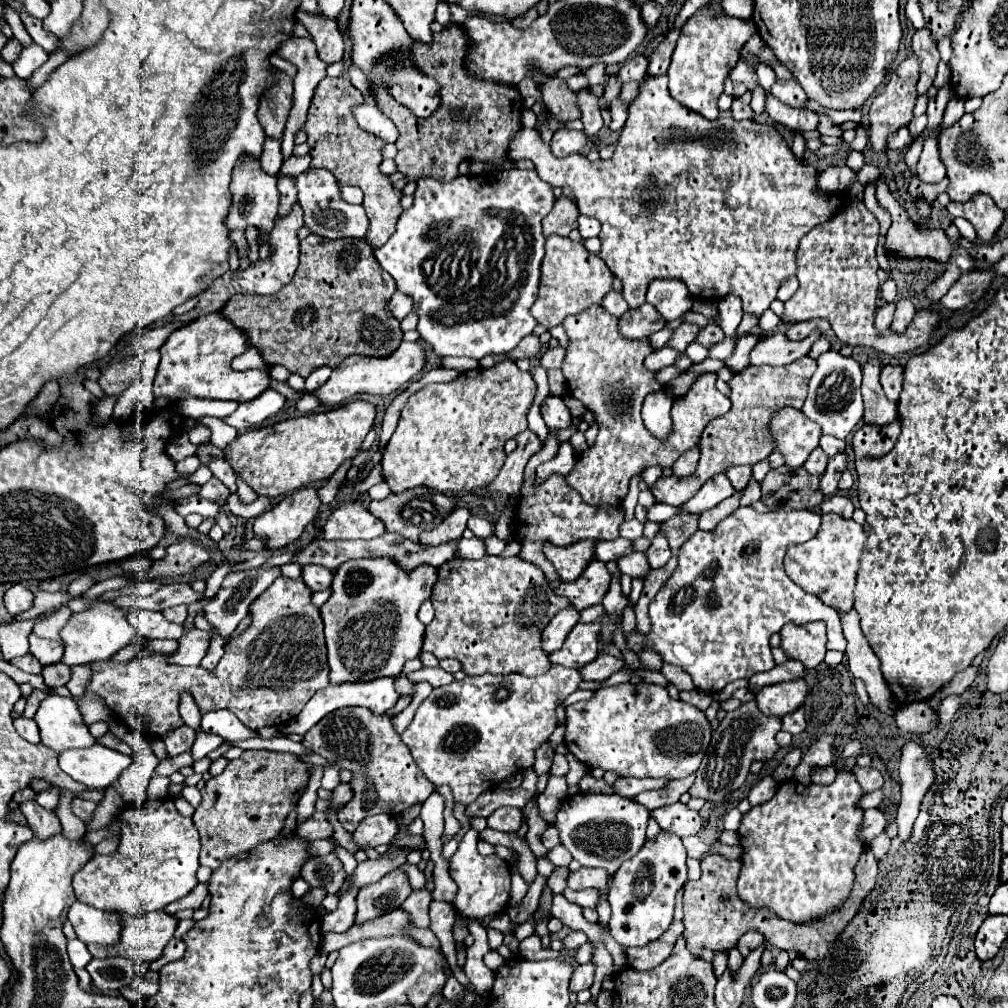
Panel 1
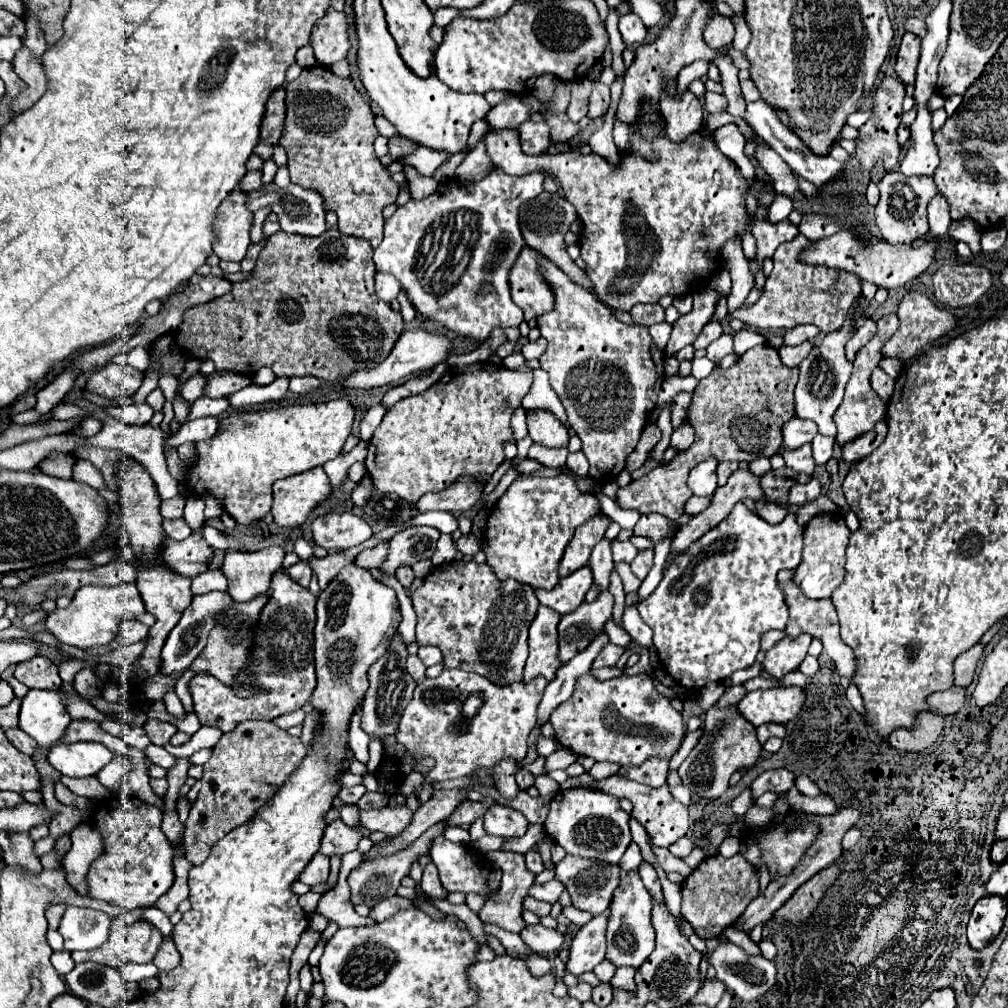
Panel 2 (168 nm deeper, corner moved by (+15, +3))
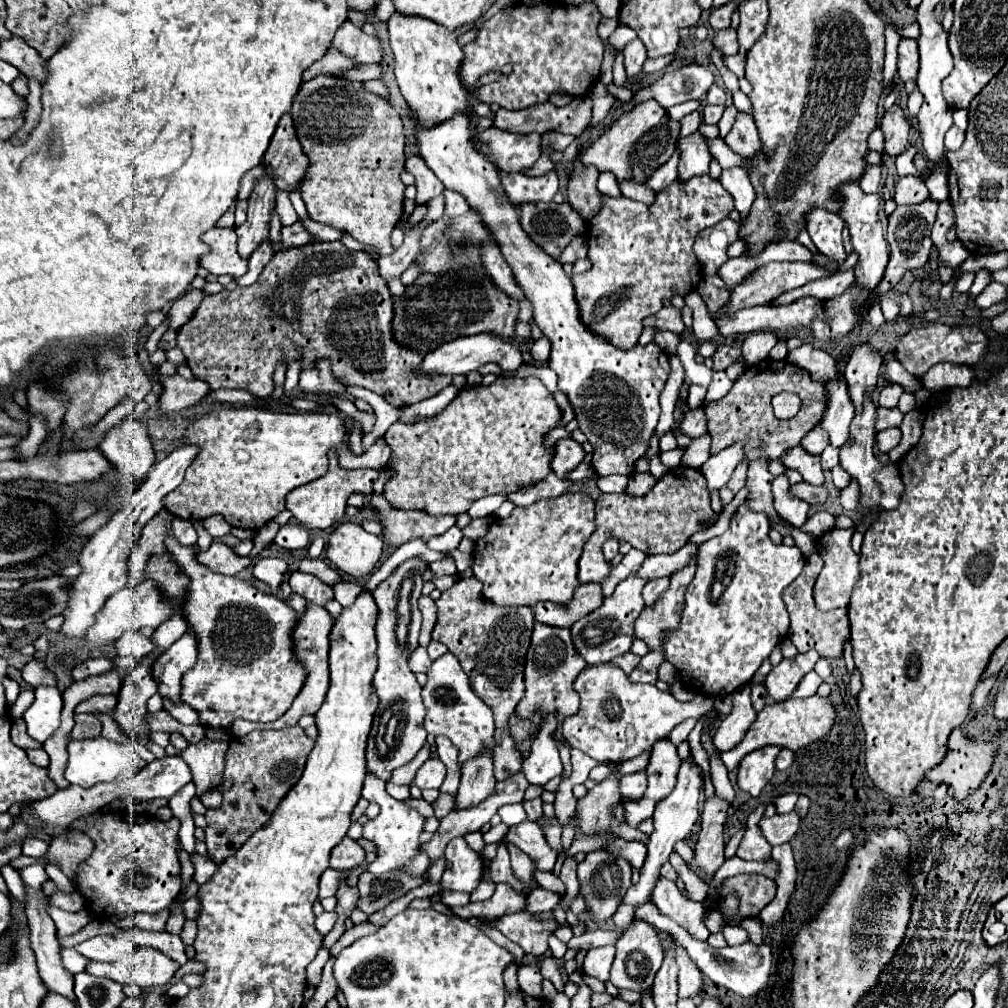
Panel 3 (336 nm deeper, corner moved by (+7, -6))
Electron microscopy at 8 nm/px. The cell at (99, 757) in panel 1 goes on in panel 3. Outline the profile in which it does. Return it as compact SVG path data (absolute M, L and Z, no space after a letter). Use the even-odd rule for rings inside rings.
M105 737L71 741L67 745L67 753L69 759L65 767L65 779L81 787L113 781L121 773L127 773L129 767L133 769L135 761L141 761L139 757L127 753L121 743L109 741Z

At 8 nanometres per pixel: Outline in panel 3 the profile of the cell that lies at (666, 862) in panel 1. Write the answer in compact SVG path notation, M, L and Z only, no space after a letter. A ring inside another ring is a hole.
M635 919L631 927L625 929L617 939L617 955L611 967L611 983L619 989L633 989L633 991L651 989L653 977L659 971L661 961L663 961L663 947L657 929L643 919Z

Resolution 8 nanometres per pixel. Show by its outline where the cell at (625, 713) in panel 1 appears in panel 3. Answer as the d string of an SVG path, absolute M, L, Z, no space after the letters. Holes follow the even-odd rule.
M601 663L587 667L577 679L575 689L581 697L579 711L567 717L561 725L563 739L593 757L599 763L623 763L643 753L651 753L653 745L661 739L669 739L671 731L685 719L699 719L713 709L713 697L697 695L693 701L681 703L671 693L659 691L655 685L631 683L627 675L611 665Z

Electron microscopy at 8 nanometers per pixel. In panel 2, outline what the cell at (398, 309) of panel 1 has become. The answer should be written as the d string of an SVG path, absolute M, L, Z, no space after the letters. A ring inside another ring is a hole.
M377 272L375 274L375 292L385 302L391 302L399 294L399 282L393 282L391 276L387 276L383 272Z

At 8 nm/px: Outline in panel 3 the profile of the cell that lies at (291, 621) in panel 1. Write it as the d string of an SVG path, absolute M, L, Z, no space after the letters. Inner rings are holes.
M307 603L303 615L299 615L297 625L293 627L293 633L291 633L295 659L297 659L297 663L303 665L303 669L307 671L305 685L301 687L299 695L295 697L293 705L289 707L289 711L287 711L283 717L279 717L277 721L271 721L271 723L253 723L253 721L237 719L237 721L233 721L233 725L229 727L229 733L231 733L233 737L243 737L243 735L247 735L247 733L253 731L253 729L285 729L285 727L297 725L297 721L299 721L303 715L315 715L315 713L317 713L317 709L321 707L321 703L323 703L323 699L325 699L327 687L329 687L329 663L327 663L327 653L329 653L329 631L331 631L331 625L333 625L333 617L327 613L325 607Z

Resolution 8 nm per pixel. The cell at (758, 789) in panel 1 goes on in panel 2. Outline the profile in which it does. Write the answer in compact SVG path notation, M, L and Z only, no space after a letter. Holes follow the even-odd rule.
M745 788L745 790L743 790L743 792L733 800L733 812L735 812L735 816L743 816L751 806L753 806L751 790Z

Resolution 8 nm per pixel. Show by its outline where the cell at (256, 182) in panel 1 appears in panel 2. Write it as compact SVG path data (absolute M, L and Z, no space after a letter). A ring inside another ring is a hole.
M233 192L219 208L213 222L215 242L213 252L221 260L241 262L249 248L249 232L253 226L253 214L245 208L245 194Z

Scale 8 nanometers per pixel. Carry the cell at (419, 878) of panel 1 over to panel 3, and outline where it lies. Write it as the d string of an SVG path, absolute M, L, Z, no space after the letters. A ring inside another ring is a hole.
M525 954L522 965L538 965L540 972L545 979L549 979L559 993L564 991L564 982L556 960L551 956L544 958Z

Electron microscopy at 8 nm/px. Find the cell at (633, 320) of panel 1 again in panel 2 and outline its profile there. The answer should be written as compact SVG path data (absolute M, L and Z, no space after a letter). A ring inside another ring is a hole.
M637 304L631 310L631 316L641 326L651 326L657 322L665 322L665 310L661 304Z

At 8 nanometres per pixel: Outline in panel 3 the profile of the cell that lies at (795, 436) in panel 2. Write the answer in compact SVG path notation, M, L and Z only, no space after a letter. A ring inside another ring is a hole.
M819 425L813 427L813 429L801 439L801 447L803 447L807 453L811 453L811 455L819 455L827 445L829 445L829 437L827 437L827 433L825 433Z

